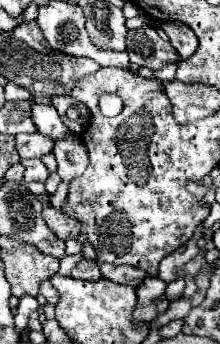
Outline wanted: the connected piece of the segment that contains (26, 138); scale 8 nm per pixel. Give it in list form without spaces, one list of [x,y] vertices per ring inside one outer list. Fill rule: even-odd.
[[[40,132],[16,136],[16,150],[22,158],[42,158],[44,154],[52,152],[52,146],[54,140],[48,140],[48,136],[42,136]]]

